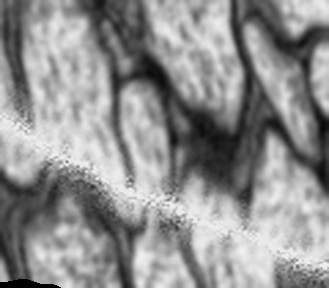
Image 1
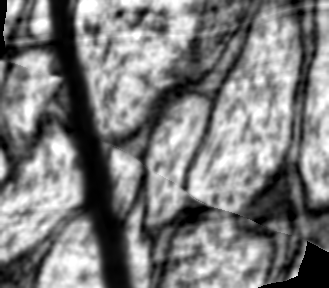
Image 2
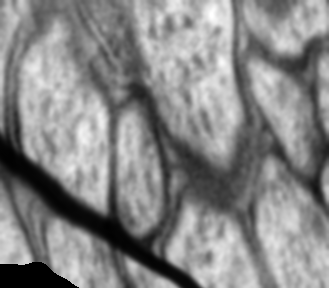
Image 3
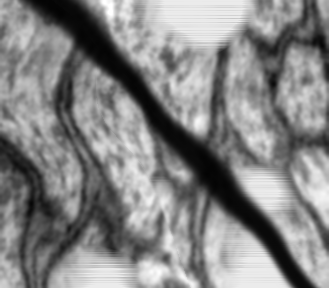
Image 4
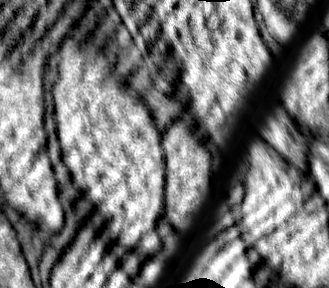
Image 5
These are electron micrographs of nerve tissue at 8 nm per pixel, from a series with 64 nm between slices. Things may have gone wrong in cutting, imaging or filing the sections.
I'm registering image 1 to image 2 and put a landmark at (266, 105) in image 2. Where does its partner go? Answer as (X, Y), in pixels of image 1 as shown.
(56, 100)

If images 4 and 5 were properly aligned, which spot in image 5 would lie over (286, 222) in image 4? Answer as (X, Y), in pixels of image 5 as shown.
(300, 210)

